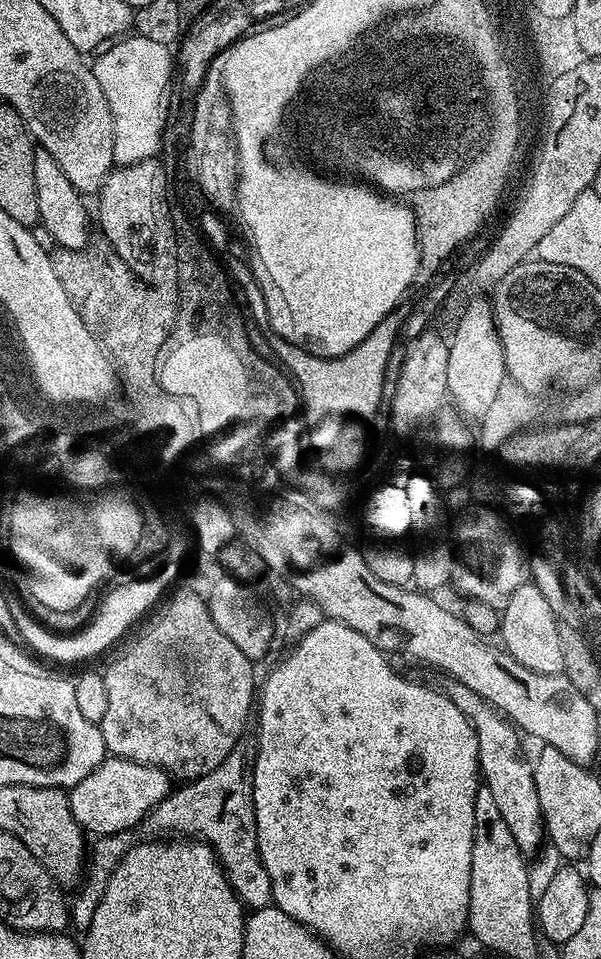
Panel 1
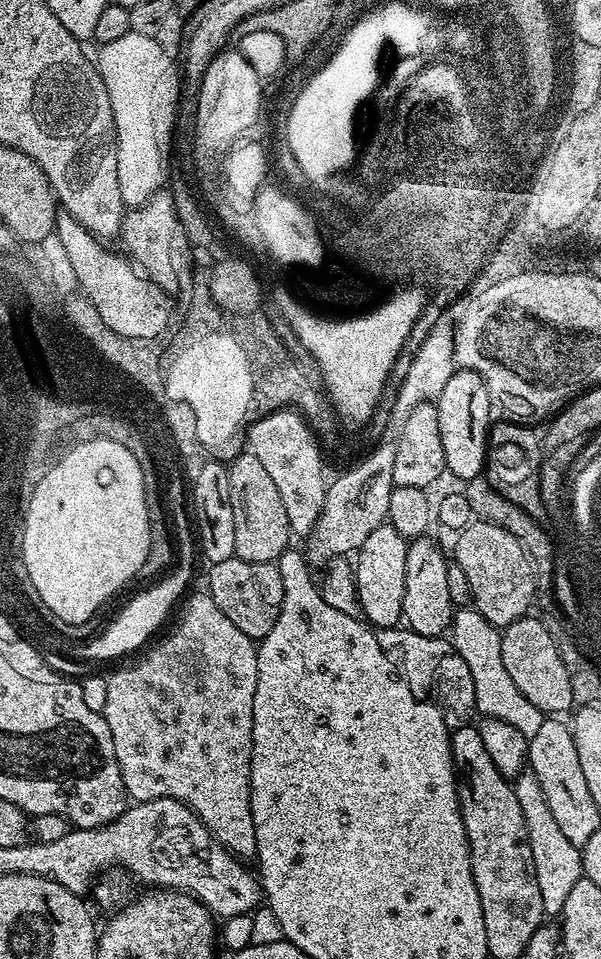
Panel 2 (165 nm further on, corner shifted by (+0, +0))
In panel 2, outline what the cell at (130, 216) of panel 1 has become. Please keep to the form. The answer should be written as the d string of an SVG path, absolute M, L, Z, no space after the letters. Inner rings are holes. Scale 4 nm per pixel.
M158 196L156 204L140 210L140 214L125 213L121 228L121 241L127 249L127 255L137 267L155 284L173 297L176 292L192 286L192 248L186 248L184 236L174 222L172 206L168 196Z

